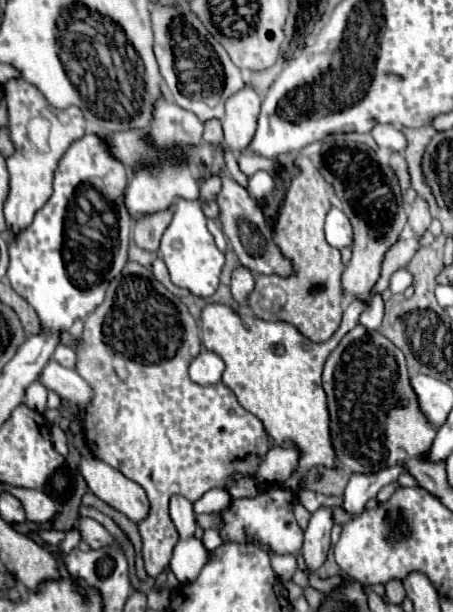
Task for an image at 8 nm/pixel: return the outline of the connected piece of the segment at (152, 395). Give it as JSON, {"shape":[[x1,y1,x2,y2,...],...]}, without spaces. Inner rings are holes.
{"shape":[[128,262,122,274,110,282,106,300,84,320,82,344,76,352,76,372,92,388,92,400,83,415,86,442,96,458,140,484,148,496,150,512,136,526,142,536,144,566,153,578,168,568,174,544,178,542,178,532,168,516,168,498,180,494,188,500,198,500,210,488,228,486,234,472,254,474,270,448,262,422,240,406,226,384,200,386,190,380,188,366,200,348,198,324,180,298,168,292,148,268]]}

